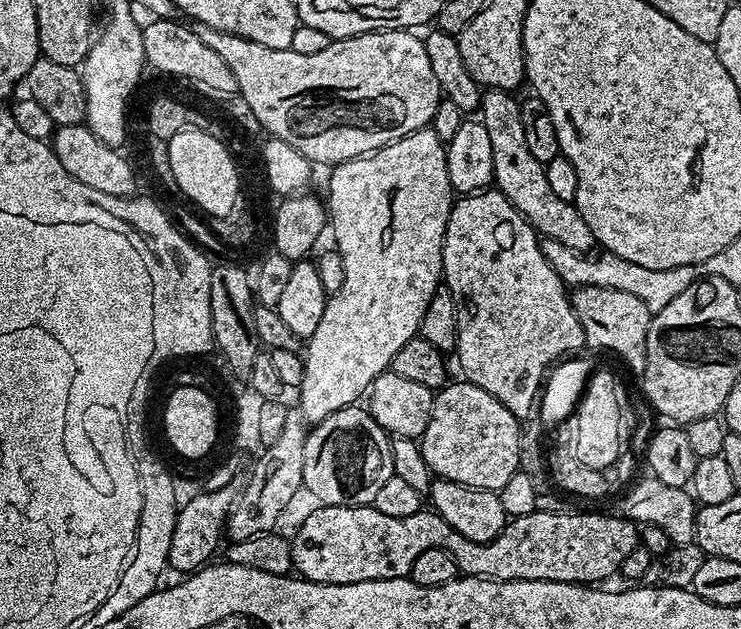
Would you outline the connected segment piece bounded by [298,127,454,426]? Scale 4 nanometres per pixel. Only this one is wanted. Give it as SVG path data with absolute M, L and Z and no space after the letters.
M431 127L419 128L417 132L411 132L408 136L403 136L400 140L387 144L384 148L377 148L375 152L369 152L366 156L358 156L355 160L347 160L345 164L337 164L331 169L332 177L328 180L328 196L326 195L326 216L330 221L330 236L336 239L335 251L342 254L344 265L346 266L346 282L338 294L328 296L328 305L324 308L322 322L318 322L318 330L314 330L312 336L307 337L308 352L303 353L304 377L298 389L300 401L298 407L305 416L309 425L315 426L338 410L355 405L356 400L365 395L371 389L373 382L392 367L394 354L406 346L418 335L422 314L426 306L430 306L430 298L442 284L442 273L444 263L442 262L442 246L444 245L444 235L448 219L452 213L454 203L454 193L450 186L450 174L446 170L446 144L438 138L438 134L433 132Z

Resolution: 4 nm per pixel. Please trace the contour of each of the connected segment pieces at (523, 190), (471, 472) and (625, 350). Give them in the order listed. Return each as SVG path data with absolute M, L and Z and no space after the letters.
M501 88L485 91L480 98L479 115L490 134L490 150L494 154L494 184L519 212L532 223L533 228L545 240L562 242L570 250L591 253L594 248L590 226L582 218L575 203L558 198L546 182L544 165L526 150L526 133L522 130L520 100L512 92L503 92Z
M449 382L439 389L432 397L432 417L430 426L426 426L423 436L418 443L422 454L426 458L426 466L431 470L433 477L458 482L462 486L471 488L486 488L498 490L506 486L508 479L518 471L520 467L520 439L521 421L517 420L494 394L482 390L477 384L467 382Z
M586 286L575 289L570 296L572 309L576 311L578 322L584 331L584 339L596 348L605 348L608 352L617 352L624 356L630 367L643 369L646 362L646 338L653 313L648 311L646 302L634 298L634 294L625 294L622 290L610 290L602 286Z

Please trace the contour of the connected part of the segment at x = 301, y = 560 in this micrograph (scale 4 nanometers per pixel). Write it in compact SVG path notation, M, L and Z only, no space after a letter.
M326 504L316 506L316 509L301 522L300 529L296 532L296 537L291 537L292 562L295 571L299 573L303 579L313 580L319 584L353 584L354 582L370 582L371 580L403 580L407 577L410 566L414 566L414 561L418 559L418 554L422 554L426 550L441 548L452 555L457 569L466 576L477 576L478 578L486 578L487 580L549 580L550 582L570 582L571 584L586 584L592 586L597 582L608 582L604 580L610 579L612 575L615 577L620 571L622 561L630 555L630 550L634 550L641 543L641 533L638 531L637 525L623 515L615 515L616 516L607 516L604 512L577 512L577 510L571 510L566 513L534 511L525 516L511 517L511 519L505 523L504 529L498 534L498 538L494 538L490 542L470 542L470 538L465 538L462 534L458 534L458 530L454 530L450 526L450 522L446 522L442 519L435 510L421 510L418 514L410 514L410 518L390 518L390 514L382 514L382 510L371 506Z

